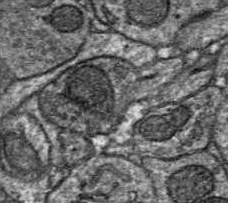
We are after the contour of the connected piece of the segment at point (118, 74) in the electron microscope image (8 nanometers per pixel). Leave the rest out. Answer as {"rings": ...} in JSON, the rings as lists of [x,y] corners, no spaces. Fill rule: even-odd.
{"rings":[[[96,57],[78,63],[60,74],[38,93],[43,115],[61,129],[86,137],[109,134],[121,120],[128,103],[128,87],[135,78],[135,68],[116,57]]]}

